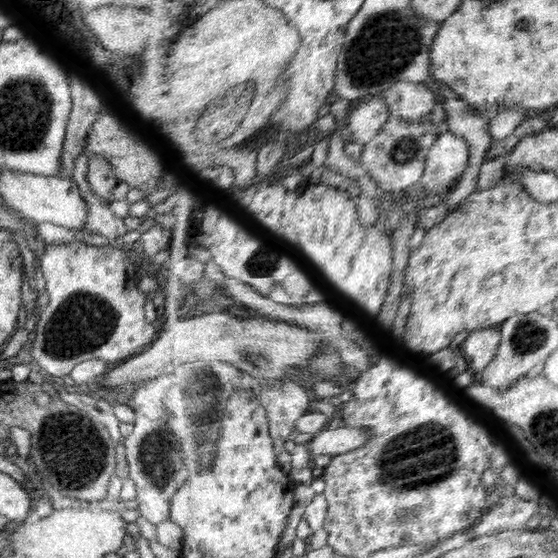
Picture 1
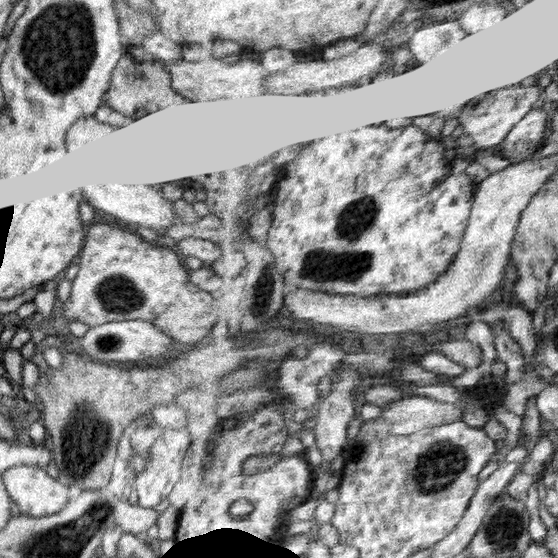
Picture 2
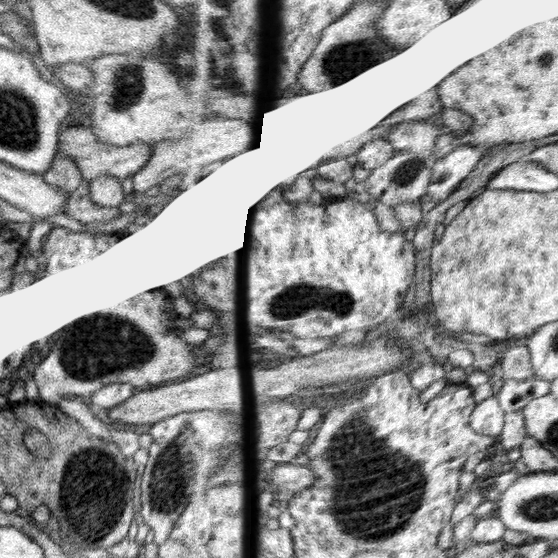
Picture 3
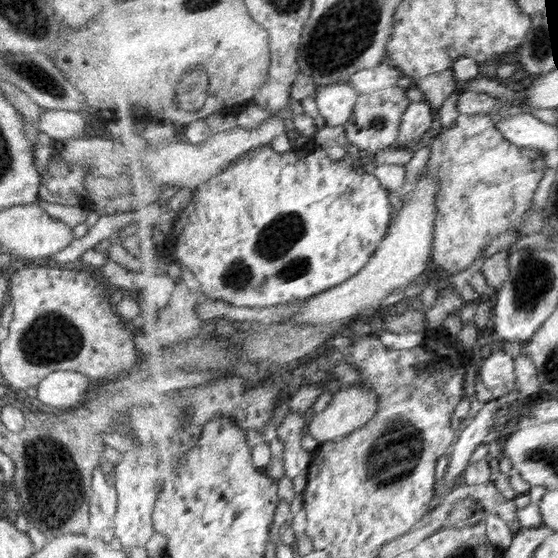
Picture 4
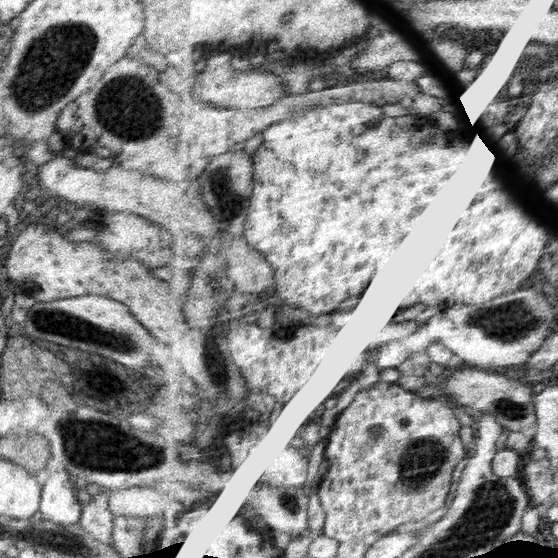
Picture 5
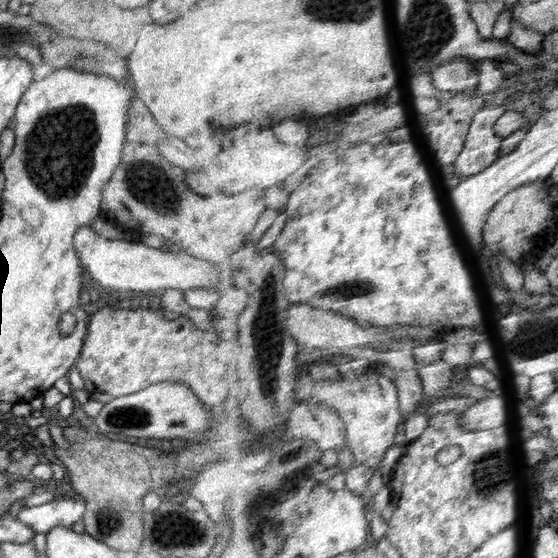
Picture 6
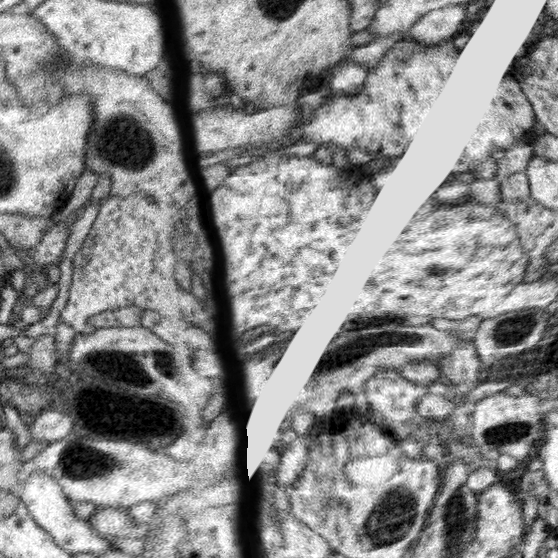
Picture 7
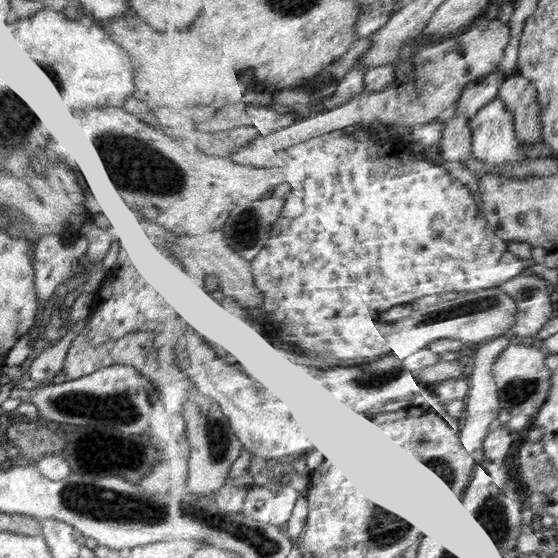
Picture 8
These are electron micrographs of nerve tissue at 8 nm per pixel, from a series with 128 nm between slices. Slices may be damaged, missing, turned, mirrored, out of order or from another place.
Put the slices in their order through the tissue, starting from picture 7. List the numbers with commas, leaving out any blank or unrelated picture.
7, 8, 5, 6, 2, 4, 1, 3

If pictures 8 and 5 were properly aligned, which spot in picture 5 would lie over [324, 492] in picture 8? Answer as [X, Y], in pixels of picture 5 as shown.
[350, 432]

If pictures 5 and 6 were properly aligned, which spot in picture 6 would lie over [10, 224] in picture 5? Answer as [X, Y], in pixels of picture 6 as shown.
[74, 324]

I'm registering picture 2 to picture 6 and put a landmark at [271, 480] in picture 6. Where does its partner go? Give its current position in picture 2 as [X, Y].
[237, 414]

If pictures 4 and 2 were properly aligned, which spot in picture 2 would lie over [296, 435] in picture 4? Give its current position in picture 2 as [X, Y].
[337, 430]

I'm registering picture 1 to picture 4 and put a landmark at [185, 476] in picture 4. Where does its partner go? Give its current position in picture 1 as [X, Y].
[208, 458]

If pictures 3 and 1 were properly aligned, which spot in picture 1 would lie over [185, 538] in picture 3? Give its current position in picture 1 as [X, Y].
[183, 527]

